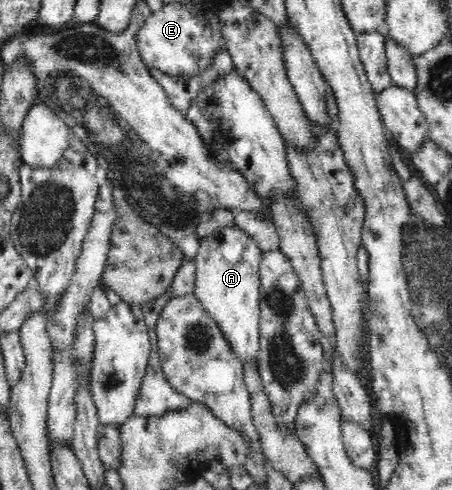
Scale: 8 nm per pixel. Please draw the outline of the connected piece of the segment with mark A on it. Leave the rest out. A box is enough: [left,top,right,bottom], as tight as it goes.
[194,224,263,364]

